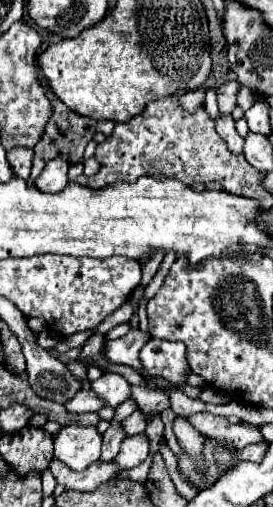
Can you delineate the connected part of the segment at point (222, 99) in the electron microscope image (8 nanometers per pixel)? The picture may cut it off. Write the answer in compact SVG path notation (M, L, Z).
M228 81L222 87L218 87L218 107L222 113L232 113L236 107L236 97L238 97L238 83L236 81Z

